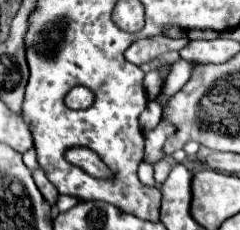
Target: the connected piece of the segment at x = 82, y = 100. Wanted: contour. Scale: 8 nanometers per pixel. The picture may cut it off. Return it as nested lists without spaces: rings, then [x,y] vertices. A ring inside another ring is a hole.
[[[74,87],[68,95],[66,95],[66,105],[70,109],[86,109],[90,107],[94,101],[94,95],[88,87]]]

